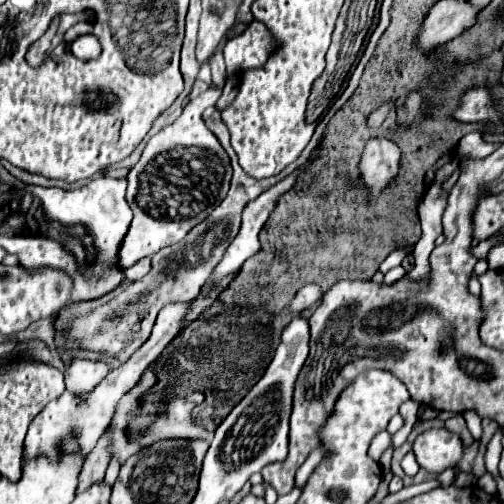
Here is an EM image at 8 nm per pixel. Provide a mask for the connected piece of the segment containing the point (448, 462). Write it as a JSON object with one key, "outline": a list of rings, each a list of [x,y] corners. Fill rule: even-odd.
{"outline":[[[429,428],[415,438],[413,454],[421,468],[439,474],[445,468],[455,468],[463,456],[463,444],[445,428]]]}

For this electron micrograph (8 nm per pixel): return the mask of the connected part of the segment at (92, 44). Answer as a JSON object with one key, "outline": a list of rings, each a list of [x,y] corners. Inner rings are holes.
{"outline":[[[81,36],[81,38],[77,38],[77,40],[71,44],[71,52],[73,52],[77,58],[91,60],[91,58],[97,58],[97,56],[99,56],[101,46],[99,46],[99,40],[97,40],[95,36]]]}

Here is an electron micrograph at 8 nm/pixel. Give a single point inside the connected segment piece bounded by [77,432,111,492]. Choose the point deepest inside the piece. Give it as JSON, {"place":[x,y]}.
{"place":[95,465]}

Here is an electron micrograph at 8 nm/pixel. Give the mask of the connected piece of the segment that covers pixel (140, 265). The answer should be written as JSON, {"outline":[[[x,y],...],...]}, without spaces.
{"outline":[[[143,258],[139,262],[135,262],[131,268],[125,270],[125,276],[127,276],[127,282],[135,282],[135,280],[141,280],[145,274],[149,274],[151,270],[151,258]]]}

